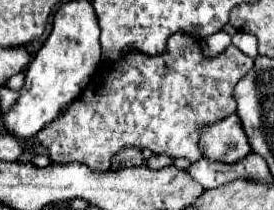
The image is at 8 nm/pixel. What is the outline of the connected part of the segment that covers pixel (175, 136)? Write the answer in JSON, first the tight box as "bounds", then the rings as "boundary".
{"bounds":[34,33,254,169],"boundary":[[[176,33],[168,41],[168,49],[160,55],[144,55],[139,51],[131,51],[120,61],[109,61],[101,65],[93,76],[90,85],[84,89],[80,99],[76,99],[64,117],[52,121],[42,129],[34,141],[44,145],[50,153],[50,159],[54,163],[84,163],[92,169],[108,169],[110,157],[118,153],[122,147],[138,147],[138,149],[150,149],[156,155],[168,155],[172,159],[188,159],[198,161],[202,157],[198,149],[198,125],[214,123],[226,115],[232,115],[234,105],[234,85],[240,81],[250,69],[254,67],[254,59],[238,51],[234,45],[230,45],[224,53],[216,55],[214,59],[206,59],[200,49],[200,41],[194,37],[188,37],[184,33]]]}

